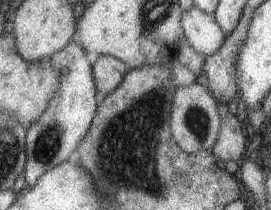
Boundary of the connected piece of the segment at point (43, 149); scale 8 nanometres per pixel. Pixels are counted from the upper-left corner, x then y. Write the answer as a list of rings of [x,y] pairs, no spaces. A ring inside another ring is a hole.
[[[70,39],[70,42],[60,52],[55,52],[49,58],[54,68],[60,72],[60,78],[58,78],[58,88],[48,102],[48,108],[26,130],[26,160],[23,173],[27,188],[32,188],[46,170],[64,162],[68,154],[74,152],[74,148],[78,146],[82,136],[86,136],[90,128],[91,120],[97,109],[94,100],[97,90],[91,63],[86,56],[85,50],[74,39]]]

